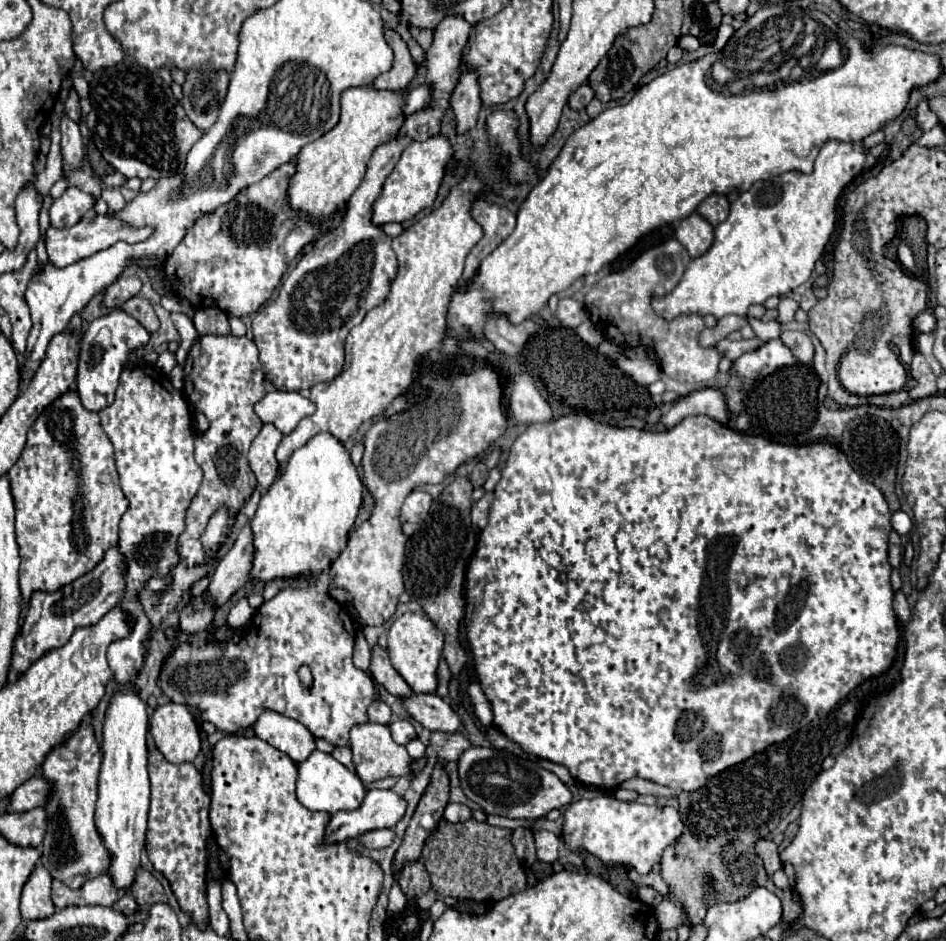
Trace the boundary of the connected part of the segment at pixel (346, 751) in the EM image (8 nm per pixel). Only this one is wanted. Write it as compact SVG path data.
M335 747L331 755L333 755L337 761L341 761L347 769L351 769L351 771L355 769L355 767L353 767L353 761L351 761L351 749L349 749L349 747Z

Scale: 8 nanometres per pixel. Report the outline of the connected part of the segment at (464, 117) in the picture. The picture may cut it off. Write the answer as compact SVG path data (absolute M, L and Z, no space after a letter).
M467 69L459 85L455 87L455 93L451 97L451 109L457 113L457 131L467 133L469 129L475 127L477 115L481 109L481 87L477 81L477 73L473 69Z

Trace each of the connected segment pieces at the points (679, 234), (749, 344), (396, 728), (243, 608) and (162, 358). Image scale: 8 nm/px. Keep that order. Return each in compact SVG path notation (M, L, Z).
M691 213L679 223L675 237L685 245L691 257L701 257L711 247L713 225L699 213Z
M721 339L721 341L717 341L715 347L717 347L717 351L719 351L723 357L735 361L735 357L741 357L743 353L747 353L747 351L751 351L751 349L757 349L759 345L763 345L763 341L759 341L759 339L741 339L741 341Z
M399 719L399 721L391 723L389 729L391 729L391 735L393 735L393 741L401 743L401 745L407 745L409 741L413 741L417 737L413 725L407 719Z
M243 597L243 599L239 599L237 605L229 611L227 623L229 623L231 627L243 627L243 625L247 625L247 623L251 621L253 613L255 613L255 609L251 609L247 597Z
M163 351L161 355L159 355L159 359L157 359L157 363L155 363L163 373L171 373L171 369L175 367L175 355L171 353L171 351Z

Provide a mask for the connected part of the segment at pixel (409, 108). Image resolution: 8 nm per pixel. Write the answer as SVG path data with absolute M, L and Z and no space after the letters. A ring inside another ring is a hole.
M425 85L425 87L415 87L415 89L407 91L407 103L405 103L405 107L403 107L403 113L405 113L405 115L411 115L411 113L427 107L429 101L431 101L431 95L429 95L427 85ZM409 93L411 93L411 97L409 97Z

